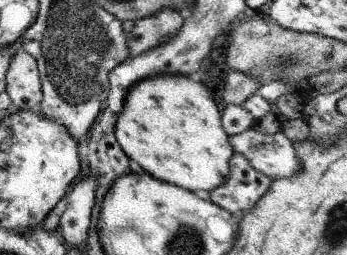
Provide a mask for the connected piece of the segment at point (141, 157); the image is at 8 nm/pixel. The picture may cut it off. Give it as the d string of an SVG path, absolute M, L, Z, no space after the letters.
M164 73L138 81L128 91L124 107L116 120L115 133L124 153L132 161L136 161L143 171L160 181L178 185L188 191L206 196L208 191L220 187L220 183L230 173L230 157L234 155L234 150L230 147L229 135L221 124L221 114L212 93L200 79Z

